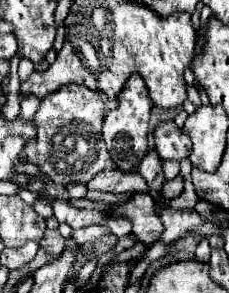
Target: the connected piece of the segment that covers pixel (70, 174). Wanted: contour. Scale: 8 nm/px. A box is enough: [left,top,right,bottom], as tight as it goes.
[21,85,117,185]

